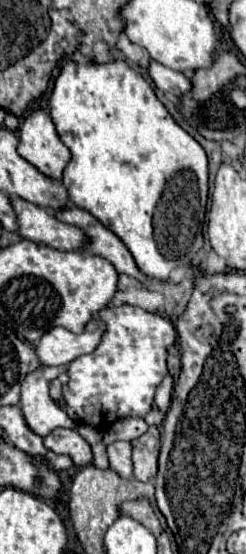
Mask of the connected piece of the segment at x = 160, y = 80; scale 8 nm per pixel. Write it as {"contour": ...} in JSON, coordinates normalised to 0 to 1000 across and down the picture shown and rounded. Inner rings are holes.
{"contour":[[[614,110],[606,117],[606,135],[622,143],[622,150],[654,161],[654,164],[695,164],[720,175],[752,171],[776,164],[776,143],[728,128],[703,128],[638,110]]]}

